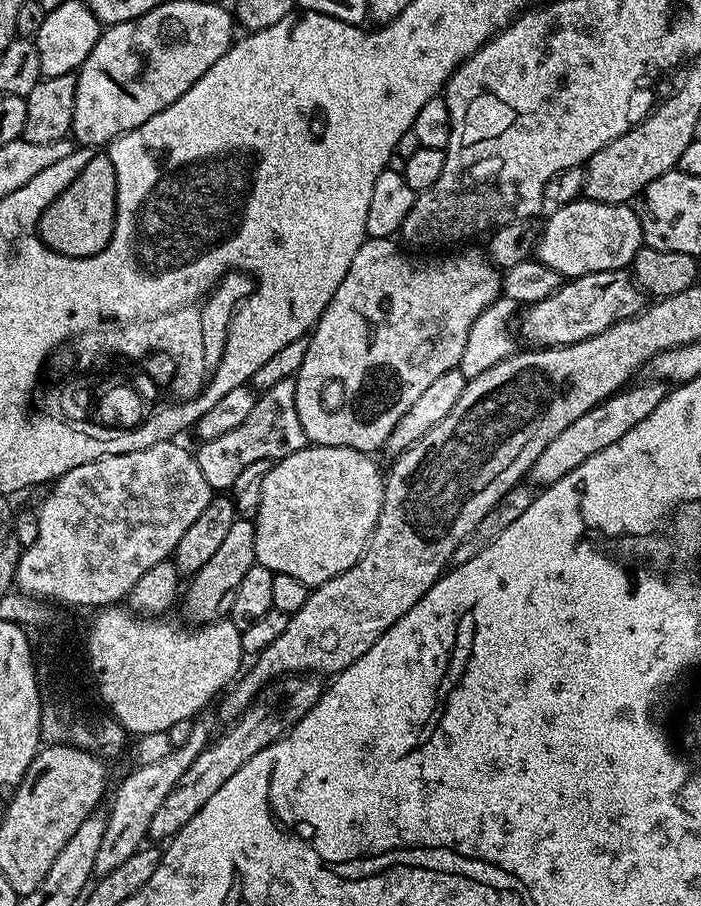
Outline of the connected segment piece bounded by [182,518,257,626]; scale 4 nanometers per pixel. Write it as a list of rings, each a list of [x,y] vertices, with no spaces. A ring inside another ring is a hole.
[[[235,519],[227,531],[226,538],[219,544],[219,549],[211,555],[209,562],[187,581],[182,592],[182,604],[184,600],[183,619],[189,625],[212,624],[215,620],[225,619],[231,613],[234,594],[238,594],[238,586],[243,576],[249,572],[250,566],[257,564],[254,554],[255,533],[256,525],[251,519]]]

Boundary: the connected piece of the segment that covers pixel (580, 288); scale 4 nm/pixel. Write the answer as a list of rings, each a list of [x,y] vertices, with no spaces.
[[[625,269],[602,270],[565,279],[550,298],[527,305],[524,317],[523,312],[519,317],[520,332],[532,343],[529,345],[561,348],[564,344],[594,338],[594,334],[602,334],[602,330],[610,330],[610,326],[637,316],[645,307],[646,293]]]

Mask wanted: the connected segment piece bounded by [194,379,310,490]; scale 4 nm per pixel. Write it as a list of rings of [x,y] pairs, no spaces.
[[[295,379],[286,382],[278,382],[270,386],[270,390],[259,393],[254,402],[254,411],[238,426],[238,430],[229,430],[219,438],[210,438],[199,445],[200,449],[195,449],[194,455],[198,462],[198,470],[202,470],[202,475],[206,477],[206,482],[213,490],[230,490],[234,486],[234,480],[241,474],[246,466],[253,465],[254,462],[268,459],[278,461],[294,454],[298,450],[309,447],[310,442],[306,438],[306,430],[302,430],[302,422],[298,419],[298,406],[296,405],[296,382]]]

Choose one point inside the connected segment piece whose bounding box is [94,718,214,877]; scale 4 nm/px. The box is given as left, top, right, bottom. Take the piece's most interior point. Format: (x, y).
(138, 797)

